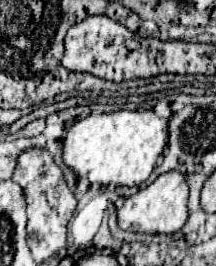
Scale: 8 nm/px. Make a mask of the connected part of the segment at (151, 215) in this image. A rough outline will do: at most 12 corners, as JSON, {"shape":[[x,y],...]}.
{"shape":[[177,170],[125,200],[119,228],[177,232],[189,186]]}

